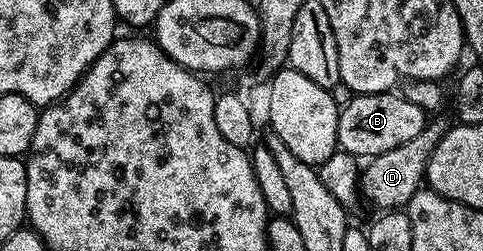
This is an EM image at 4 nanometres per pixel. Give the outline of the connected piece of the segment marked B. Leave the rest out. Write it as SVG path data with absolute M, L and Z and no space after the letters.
M395 91L375 92L369 96L356 94L349 104L340 108L336 142L339 151L348 152L357 158L371 158L386 150L394 150L394 146L402 146L402 142L410 142L423 130L425 123L426 113L414 106L414 102L410 102L403 94L397 94Z

